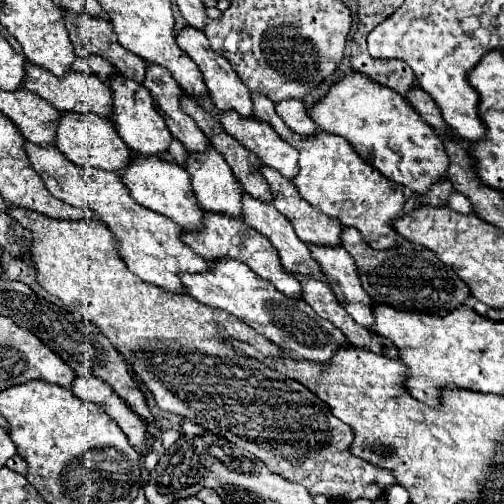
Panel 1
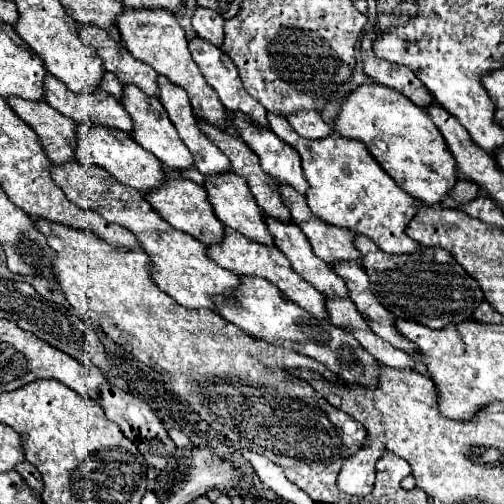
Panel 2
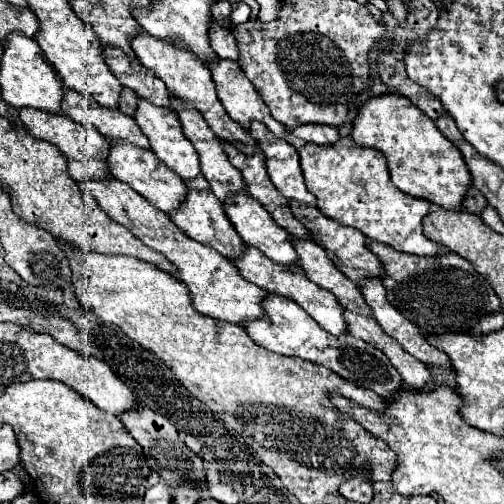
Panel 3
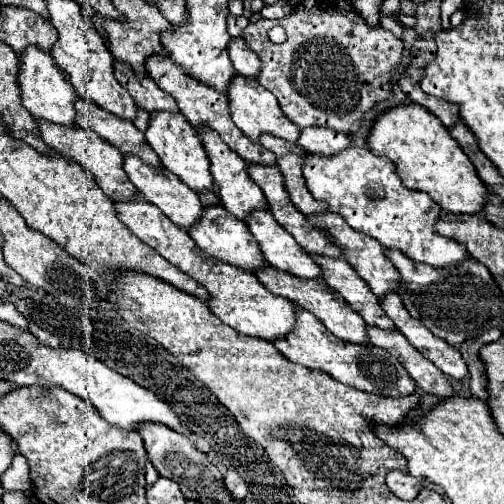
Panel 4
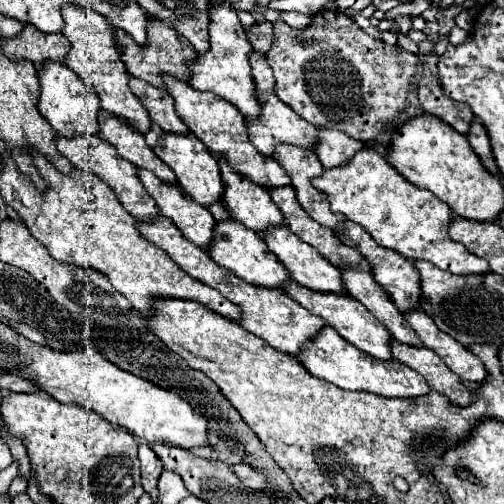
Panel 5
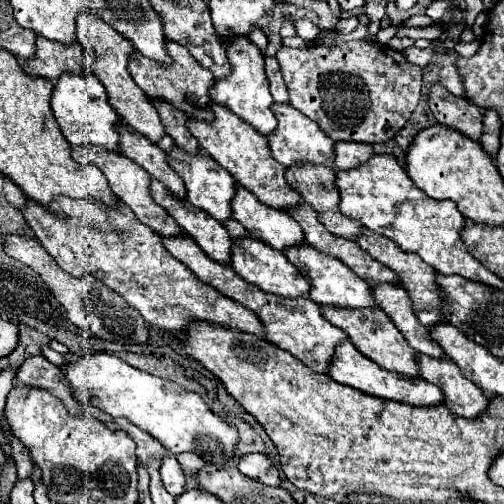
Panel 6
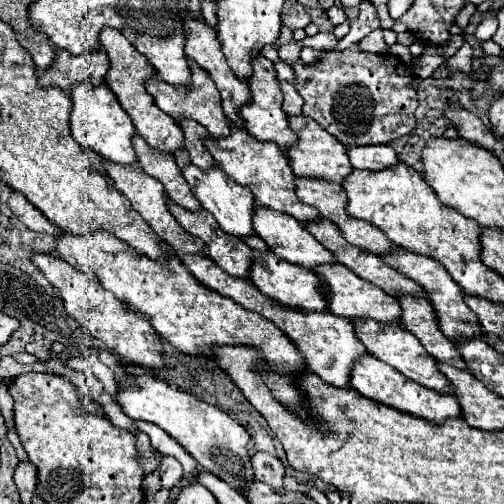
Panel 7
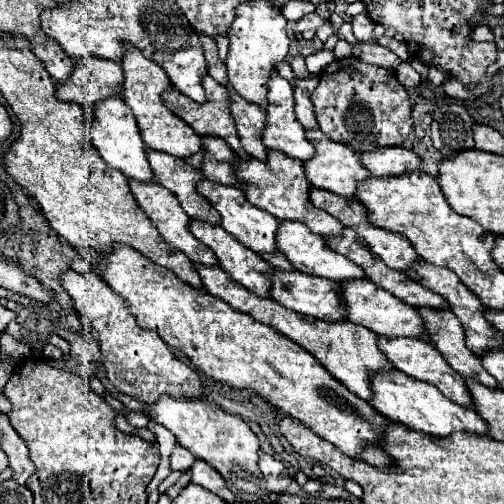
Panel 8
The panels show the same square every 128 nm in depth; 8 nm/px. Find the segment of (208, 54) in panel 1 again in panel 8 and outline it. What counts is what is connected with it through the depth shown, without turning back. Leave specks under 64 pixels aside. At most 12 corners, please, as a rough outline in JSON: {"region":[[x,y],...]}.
{"region":[[306,130],[314,160],[304,174],[316,188],[354,198],[370,176],[352,148]]}

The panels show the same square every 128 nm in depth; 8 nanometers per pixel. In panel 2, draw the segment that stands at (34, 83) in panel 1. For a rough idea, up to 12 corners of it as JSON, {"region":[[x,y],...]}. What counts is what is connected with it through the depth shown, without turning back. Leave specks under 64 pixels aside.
{"region":[[44,76],[44,102],[72,118],[132,132],[124,106],[108,92],[74,94]]}

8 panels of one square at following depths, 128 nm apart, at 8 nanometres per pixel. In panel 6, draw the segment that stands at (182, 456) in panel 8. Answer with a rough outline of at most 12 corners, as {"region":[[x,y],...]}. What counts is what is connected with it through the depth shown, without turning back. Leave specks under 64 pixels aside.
{"region":[[174,454],[162,460],[164,488],[178,498],[186,478]]}

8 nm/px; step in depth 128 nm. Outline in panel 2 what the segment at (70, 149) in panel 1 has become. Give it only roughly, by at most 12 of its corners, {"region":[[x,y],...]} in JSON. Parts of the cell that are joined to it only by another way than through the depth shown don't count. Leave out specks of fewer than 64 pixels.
{"region":[[80,122],[76,158],[150,192],[162,162],[130,134]]}

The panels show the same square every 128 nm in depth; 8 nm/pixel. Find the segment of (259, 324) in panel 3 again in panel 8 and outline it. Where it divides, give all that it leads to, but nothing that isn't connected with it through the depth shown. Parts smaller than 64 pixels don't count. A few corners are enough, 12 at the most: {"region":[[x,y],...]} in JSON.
{"region":[[400,370],[372,374],[370,402],[430,436],[488,434],[474,410]]}

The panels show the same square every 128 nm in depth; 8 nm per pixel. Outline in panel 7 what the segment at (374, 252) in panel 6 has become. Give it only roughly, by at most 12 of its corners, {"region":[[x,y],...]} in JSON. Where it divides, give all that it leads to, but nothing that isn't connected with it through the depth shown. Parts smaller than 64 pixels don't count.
{"region":[[396,246],[380,258],[412,278],[434,304],[444,336],[482,328],[438,260]]}

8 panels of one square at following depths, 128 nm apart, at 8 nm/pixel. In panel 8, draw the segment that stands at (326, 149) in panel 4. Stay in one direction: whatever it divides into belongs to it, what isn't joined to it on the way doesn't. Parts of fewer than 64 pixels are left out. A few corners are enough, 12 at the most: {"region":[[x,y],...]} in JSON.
{"region":[[408,148],[360,154],[372,176],[400,176],[420,168]]}

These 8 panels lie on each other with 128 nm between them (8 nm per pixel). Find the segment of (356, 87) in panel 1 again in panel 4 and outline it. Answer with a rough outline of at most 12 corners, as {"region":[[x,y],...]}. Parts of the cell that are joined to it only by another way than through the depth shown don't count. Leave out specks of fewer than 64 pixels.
{"region":[[414,102],[366,142],[406,188],[480,214],[488,188],[446,126]]}

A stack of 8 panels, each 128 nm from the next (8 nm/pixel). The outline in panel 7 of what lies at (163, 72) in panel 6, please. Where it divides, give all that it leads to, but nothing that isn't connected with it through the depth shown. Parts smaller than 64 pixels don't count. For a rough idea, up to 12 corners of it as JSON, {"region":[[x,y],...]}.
{"region":[[188,60],[192,88],[156,74],[146,90],[174,120],[192,118],[212,138],[228,136],[222,98],[204,68]]}

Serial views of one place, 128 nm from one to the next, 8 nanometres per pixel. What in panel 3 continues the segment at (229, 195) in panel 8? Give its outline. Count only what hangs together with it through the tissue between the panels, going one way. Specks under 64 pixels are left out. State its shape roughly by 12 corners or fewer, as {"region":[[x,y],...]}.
{"region":[[138,100],[150,150],[180,178],[200,174],[174,110]]}

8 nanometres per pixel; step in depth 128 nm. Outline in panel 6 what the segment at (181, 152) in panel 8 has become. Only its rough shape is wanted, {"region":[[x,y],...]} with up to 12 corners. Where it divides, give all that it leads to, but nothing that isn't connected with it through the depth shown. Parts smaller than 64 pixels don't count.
{"region":[[78,14],[76,36],[94,50],[86,74],[124,124],[156,144],[156,108],[128,74],[132,44],[100,16]]}

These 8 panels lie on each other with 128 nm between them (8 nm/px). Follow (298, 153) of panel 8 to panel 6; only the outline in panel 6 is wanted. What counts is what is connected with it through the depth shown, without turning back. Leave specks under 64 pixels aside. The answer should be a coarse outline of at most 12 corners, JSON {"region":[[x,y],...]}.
{"region":[[236,36],[226,44],[228,78],[210,98],[268,136],[270,110],[264,56]]}

